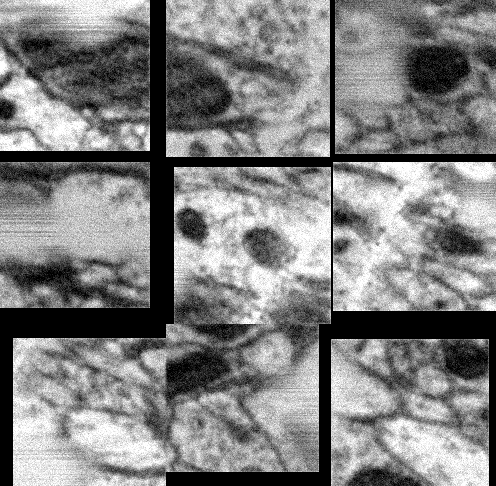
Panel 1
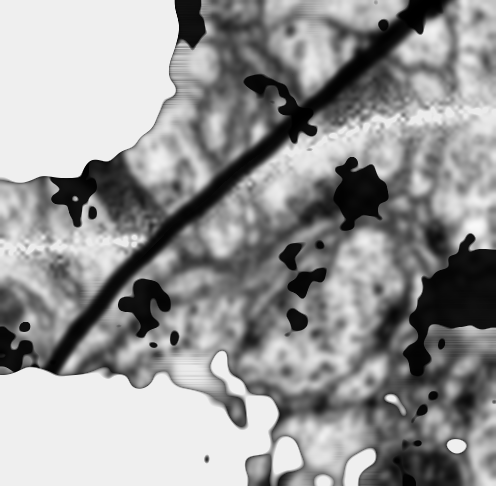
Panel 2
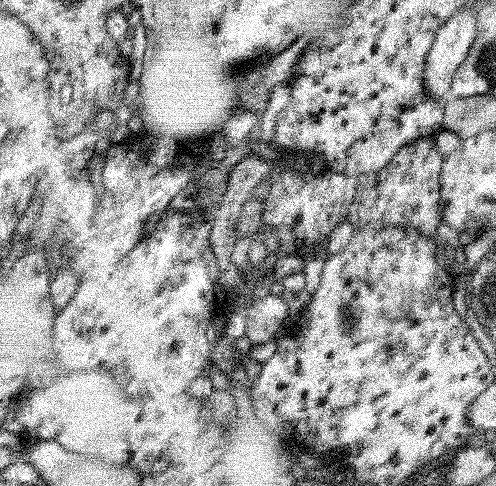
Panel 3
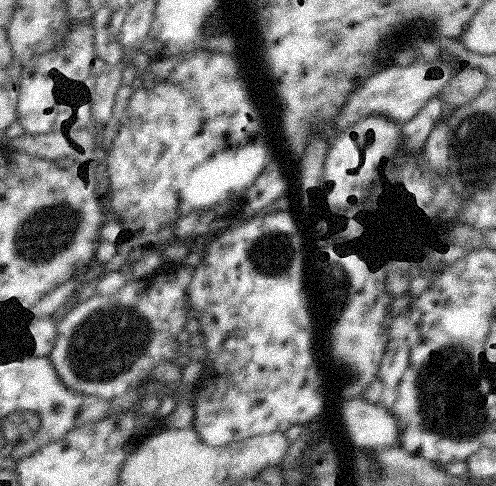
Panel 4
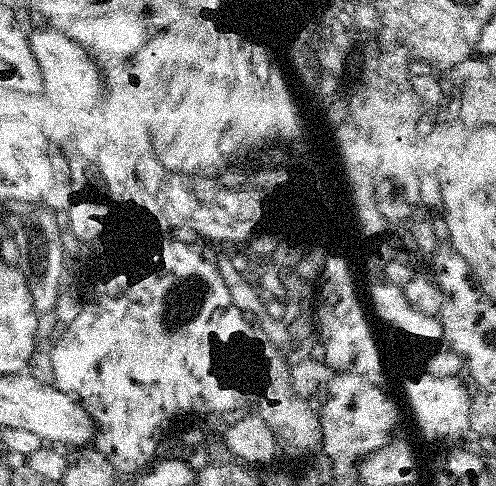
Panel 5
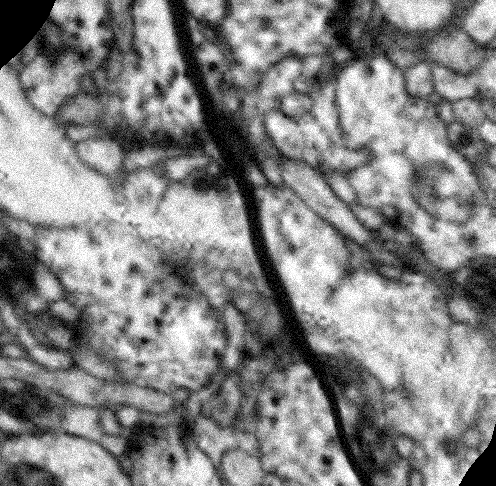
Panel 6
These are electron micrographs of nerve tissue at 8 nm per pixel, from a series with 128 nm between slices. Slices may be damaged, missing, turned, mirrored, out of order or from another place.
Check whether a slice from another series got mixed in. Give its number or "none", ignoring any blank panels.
1

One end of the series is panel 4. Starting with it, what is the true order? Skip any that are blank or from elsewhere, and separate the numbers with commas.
4, 2, 5, 3, 6

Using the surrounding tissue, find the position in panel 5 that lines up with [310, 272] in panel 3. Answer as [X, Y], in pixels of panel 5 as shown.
[228, 254]

